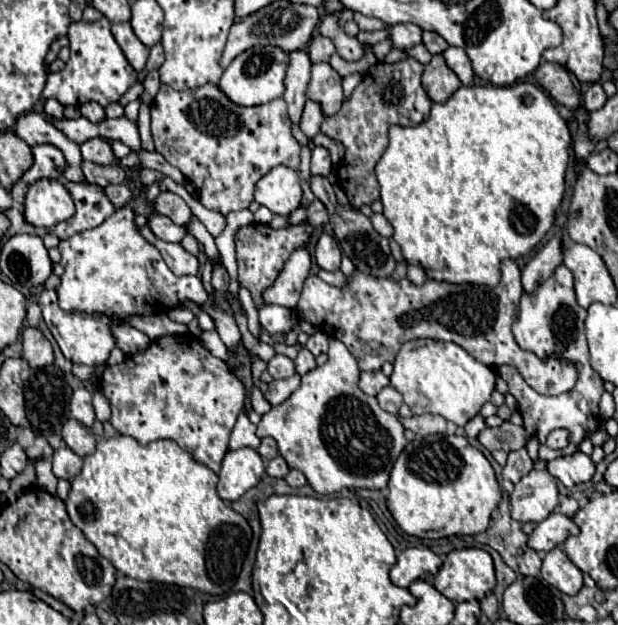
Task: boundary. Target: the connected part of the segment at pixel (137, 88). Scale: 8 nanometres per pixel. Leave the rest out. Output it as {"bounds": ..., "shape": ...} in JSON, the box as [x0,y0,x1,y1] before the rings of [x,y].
{"bounds":[119,82,143,106],"shape":[[[143,82],[135,83],[119,100],[121,106],[126,106],[129,102],[139,98],[143,94]]]}

